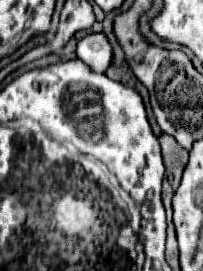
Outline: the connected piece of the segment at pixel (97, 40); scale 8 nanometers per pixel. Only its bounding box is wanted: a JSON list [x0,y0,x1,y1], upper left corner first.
[76,33,112,73]

